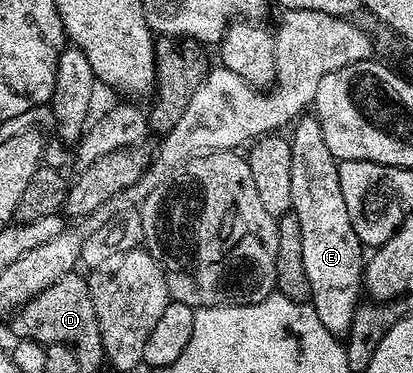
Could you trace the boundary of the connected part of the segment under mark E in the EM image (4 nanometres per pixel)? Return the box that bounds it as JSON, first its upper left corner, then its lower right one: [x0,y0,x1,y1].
[290,115,366,335]

